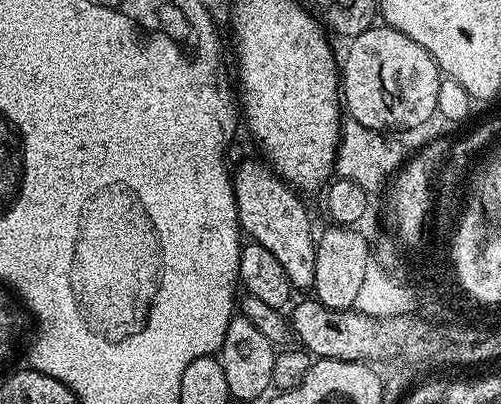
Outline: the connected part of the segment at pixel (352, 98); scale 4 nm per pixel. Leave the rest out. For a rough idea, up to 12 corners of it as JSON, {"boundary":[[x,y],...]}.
{"boundary":[[375,24],[349,39],[340,98],[364,128],[415,128],[443,75]]}

